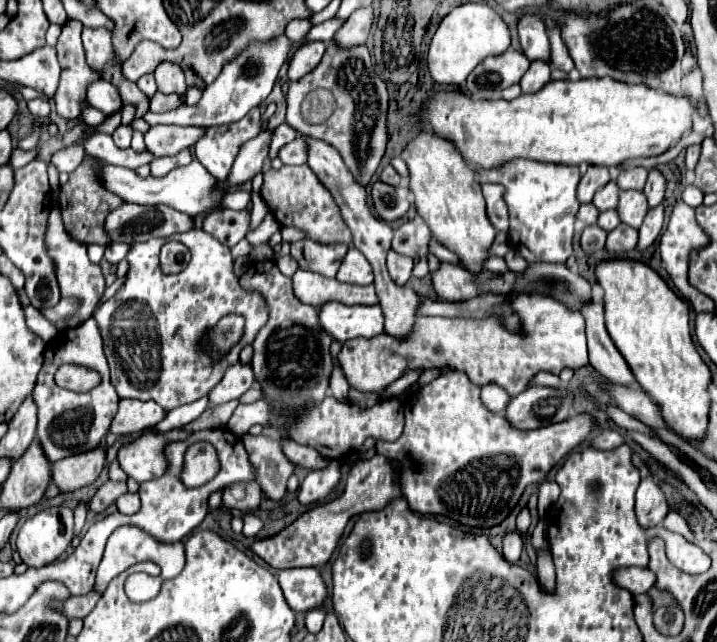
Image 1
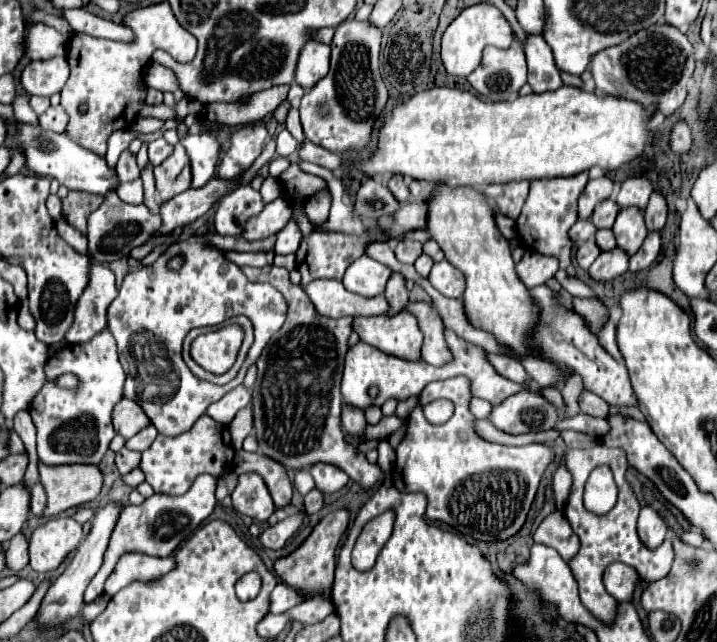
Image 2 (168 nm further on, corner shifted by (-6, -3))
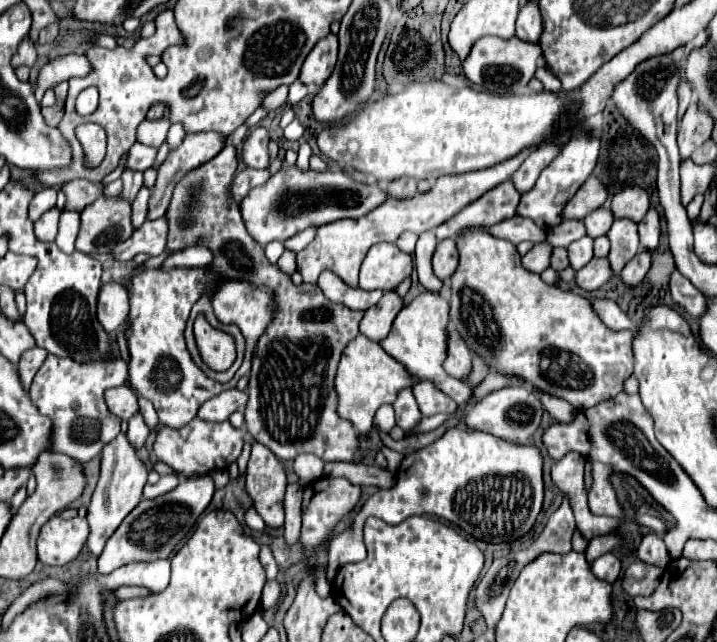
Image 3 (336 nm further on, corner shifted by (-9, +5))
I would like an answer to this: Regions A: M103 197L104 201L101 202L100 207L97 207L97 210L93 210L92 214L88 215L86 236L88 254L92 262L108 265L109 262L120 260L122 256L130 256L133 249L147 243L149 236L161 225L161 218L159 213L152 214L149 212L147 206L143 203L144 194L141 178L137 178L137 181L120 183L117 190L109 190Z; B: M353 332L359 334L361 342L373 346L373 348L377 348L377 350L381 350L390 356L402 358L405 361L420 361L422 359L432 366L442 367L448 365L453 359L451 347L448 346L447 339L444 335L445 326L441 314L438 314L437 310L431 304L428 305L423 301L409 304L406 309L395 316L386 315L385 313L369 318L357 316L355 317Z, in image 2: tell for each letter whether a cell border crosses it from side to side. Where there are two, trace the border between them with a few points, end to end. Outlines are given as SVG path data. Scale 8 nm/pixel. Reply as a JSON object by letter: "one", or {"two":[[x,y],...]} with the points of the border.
{"A":{"two":[[116,191],[116,194],[128,203],[142,203]]},"B":{"two":[[405,309],[409,310],[416,317],[421,331],[421,358]]}}

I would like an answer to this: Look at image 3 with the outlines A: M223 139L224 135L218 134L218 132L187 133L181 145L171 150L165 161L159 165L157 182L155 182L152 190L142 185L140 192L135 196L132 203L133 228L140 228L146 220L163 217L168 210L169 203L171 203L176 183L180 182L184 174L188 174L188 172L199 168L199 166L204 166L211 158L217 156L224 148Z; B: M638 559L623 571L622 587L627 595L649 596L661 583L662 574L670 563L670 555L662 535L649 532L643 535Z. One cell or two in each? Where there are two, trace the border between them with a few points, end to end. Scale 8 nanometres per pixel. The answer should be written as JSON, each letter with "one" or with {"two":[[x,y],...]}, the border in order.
{"A":{"two":[[152,190],[148,200],[147,219]]},"B":{"two":[[638,559],[659,566],[664,570]]}}

